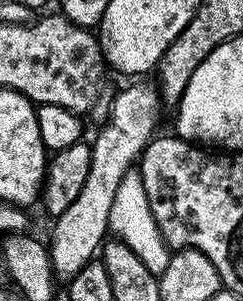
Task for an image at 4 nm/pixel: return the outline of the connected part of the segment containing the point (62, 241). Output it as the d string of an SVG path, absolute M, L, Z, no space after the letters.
M138 79L135 85L122 89L114 97L110 105L110 118L106 126L92 141L92 167L88 167L88 179L84 179L84 191L76 195L75 201L68 206L53 222L54 230L50 233L48 248L50 250L50 266L58 279L69 279L95 260L100 246L107 240L112 215L112 202L116 199L116 190L120 187L120 179L141 158L146 144L155 136L154 128L158 125L158 105L160 93L153 84L145 85L145 80Z

